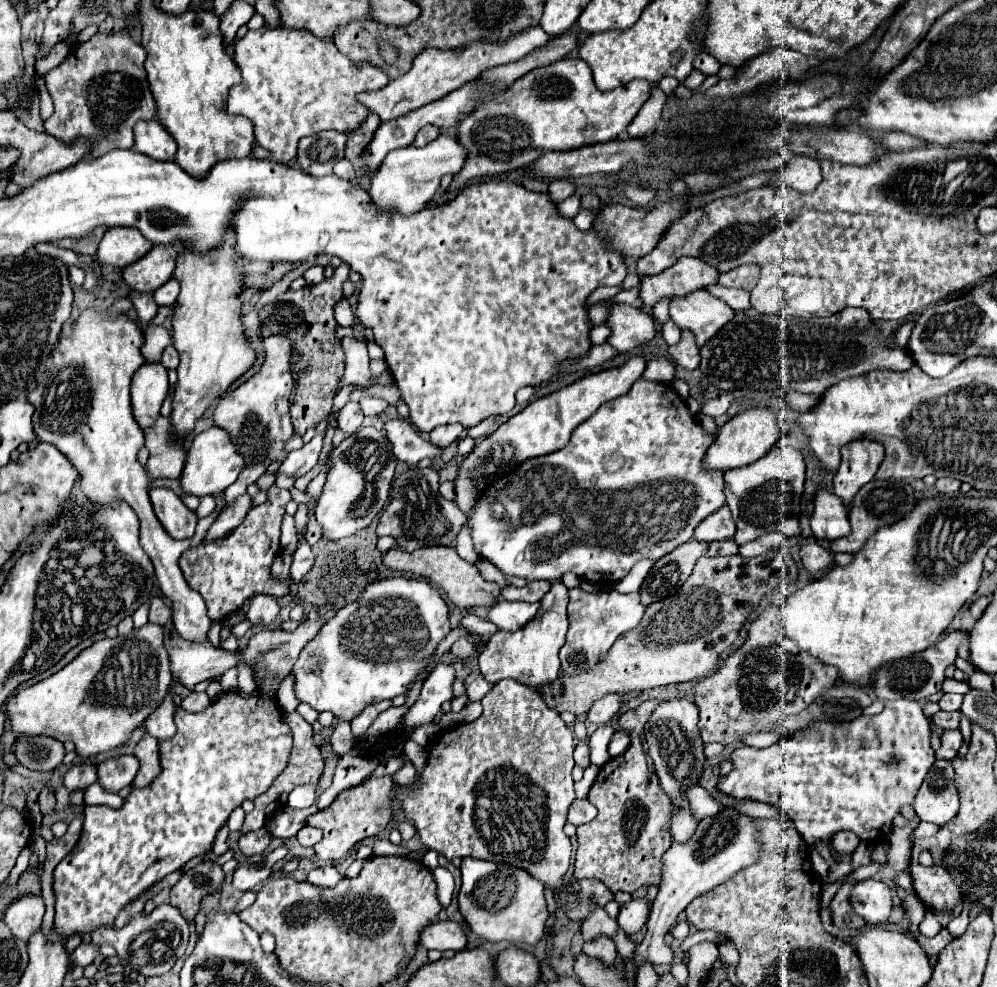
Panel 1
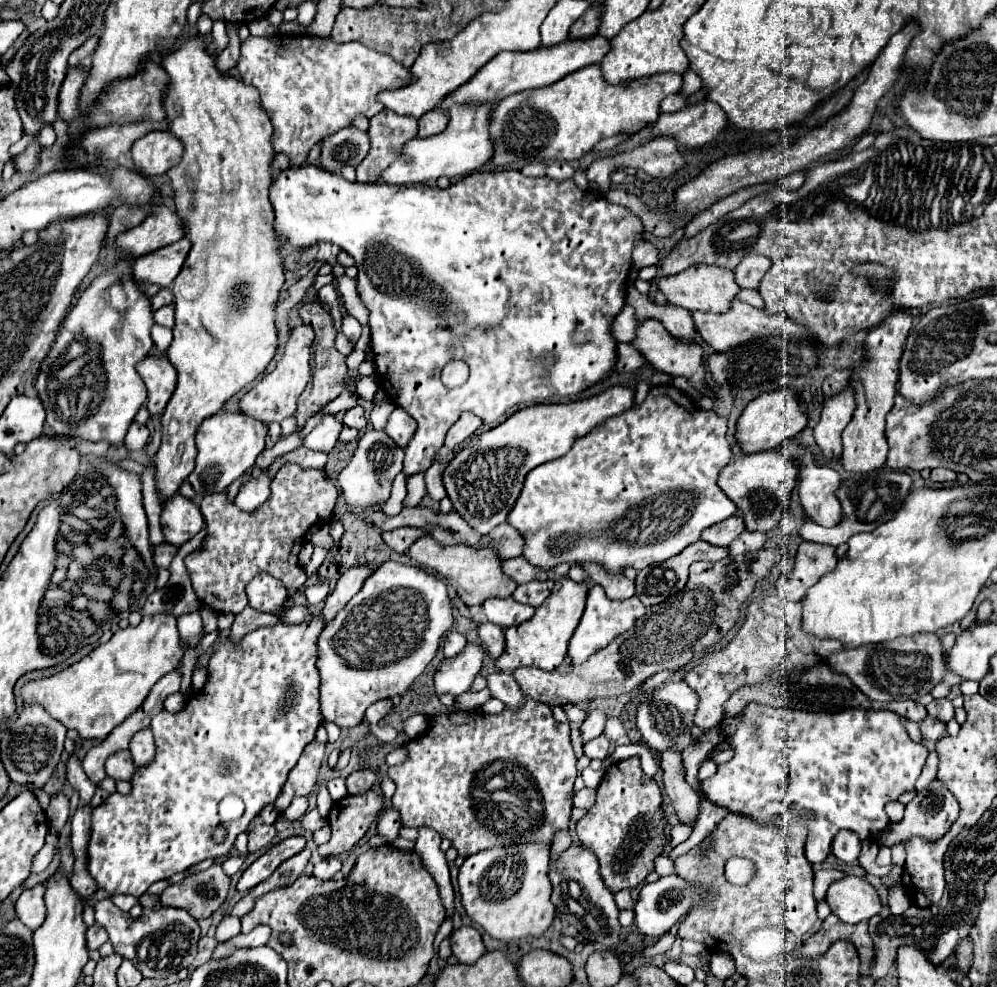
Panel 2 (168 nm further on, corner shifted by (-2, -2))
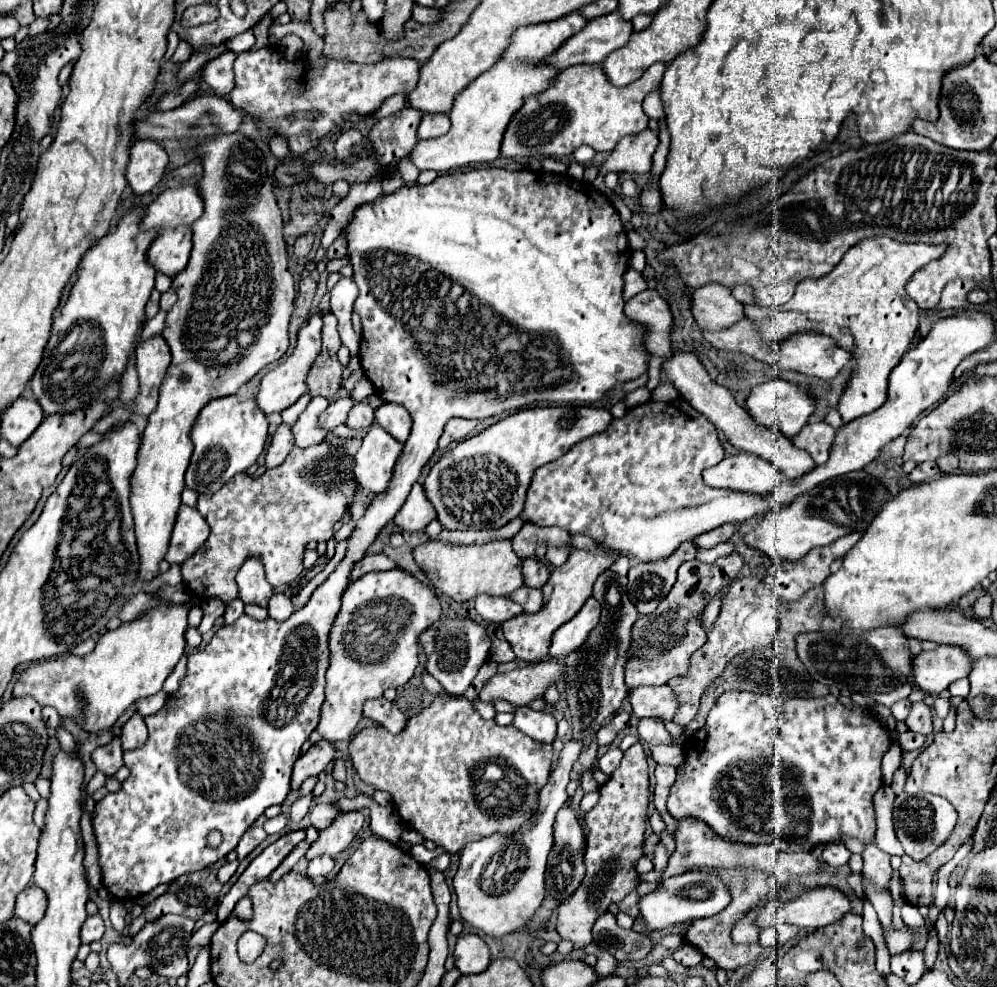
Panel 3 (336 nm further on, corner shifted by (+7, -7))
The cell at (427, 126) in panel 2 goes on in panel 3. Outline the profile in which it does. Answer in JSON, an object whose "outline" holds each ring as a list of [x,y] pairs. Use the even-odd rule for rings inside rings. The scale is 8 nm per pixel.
{"outline":[[[424,115],[418,127],[418,139],[432,139],[440,137],[450,129],[448,115]]]}

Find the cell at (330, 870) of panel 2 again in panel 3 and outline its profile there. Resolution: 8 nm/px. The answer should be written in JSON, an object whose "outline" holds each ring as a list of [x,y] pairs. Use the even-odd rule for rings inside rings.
{"outline":[[[324,855],[324,857],[316,857],[316,859],[312,859],[312,861],[308,863],[306,875],[308,875],[308,877],[328,875],[332,869],[334,869],[334,859],[328,857],[328,855]]]}

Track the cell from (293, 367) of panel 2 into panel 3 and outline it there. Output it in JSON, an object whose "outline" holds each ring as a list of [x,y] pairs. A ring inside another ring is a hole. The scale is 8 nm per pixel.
{"outline":[[[318,313],[310,315],[310,319],[304,323],[304,327],[300,327],[298,331],[298,341],[296,347],[292,351],[290,357],[286,357],[286,361],[282,361],[282,365],[278,365],[276,369],[270,369],[260,383],[260,391],[254,395],[254,401],[258,403],[258,407],[270,415],[270,413],[280,413],[284,409],[288,409],[290,405],[294,405],[304,393],[306,393],[306,373],[310,369],[310,365],[314,363],[316,355],[320,353],[320,331],[322,331],[322,319]]]}

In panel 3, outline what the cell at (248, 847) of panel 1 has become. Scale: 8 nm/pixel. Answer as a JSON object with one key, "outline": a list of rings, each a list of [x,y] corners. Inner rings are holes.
{"outline":[[[250,827],[250,829],[242,835],[242,839],[240,839],[238,847],[236,847],[238,859],[244,859],[244,857],[246,857],[250,851],[254,851],[264,839],[266,839],[266,831],[264,831],[262,827]]]}

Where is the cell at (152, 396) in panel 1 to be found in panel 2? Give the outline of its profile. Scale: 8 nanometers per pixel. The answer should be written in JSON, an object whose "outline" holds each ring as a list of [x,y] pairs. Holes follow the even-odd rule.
{"outline":[[[151,352],[147,358],[143,358],[137,364],[137,372],[143,378],[143,382],[147,384],[147,406],[151,416],[161,414],[175,390],[175,378],[177,372],[173,368],[173,364],[169,362],[167,354],[159,354],[159,352]]]}

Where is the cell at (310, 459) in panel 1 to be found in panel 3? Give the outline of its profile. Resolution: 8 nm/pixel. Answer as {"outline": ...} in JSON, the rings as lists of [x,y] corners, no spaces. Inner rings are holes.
{"outline":[[[340,397],[338,401],[332,401],[330,407],[318,417],[318,425],[326,433],[332,433],[338,425],[342,425],[346,421],[346,415],[348,415],[350,409],[352,409],[352,399],[350,397]]]}

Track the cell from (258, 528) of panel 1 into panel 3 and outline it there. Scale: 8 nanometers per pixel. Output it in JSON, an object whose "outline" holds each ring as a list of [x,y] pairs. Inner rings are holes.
{"outline":[[[320,443],[308,449],[292,449],[286,461],[274,469],[268,469],[258,479],[252,479],[248,473],[240,473],[234,479],[230,479],[220,491],[200,495],[198,497],[198,513],[208,521],[210,535],[196,551],[196,555],[188,557],[182,567],[182,585],[188,589],[188,593],[194,599],[208,601],[208,599],[220,599],[224,605],[232,603],[238,597],[236,587],[236,573],[242,567],[242,563],[250,557],[258,557],[266,569],[268,583],[272,587],[280,585],[292,585],[300,573],[302,573],[302,555],[308,541],[328,541],[334,531],[334,523],[340,521],[344,515],[344,509],[350,503],[350,497],[354,493],[352,489],[354,477],[352,477],[352,461],[346,459],[336,447],[328,443]]]}

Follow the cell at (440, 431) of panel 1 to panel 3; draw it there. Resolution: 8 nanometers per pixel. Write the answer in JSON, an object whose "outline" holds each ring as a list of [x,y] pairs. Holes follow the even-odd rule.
{"outline":[[[450,419],[450,423],[444,427],[438,449],[448,449],[450,445],[454,445],[458,441],[468,439],[476,425],[478,425],[478,421],[474,421],[474,419]]]}

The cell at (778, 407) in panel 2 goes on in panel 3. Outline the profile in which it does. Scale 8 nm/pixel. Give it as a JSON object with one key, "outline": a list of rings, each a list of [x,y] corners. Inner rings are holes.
{"outline":[[[772,379],[772,381],[766,381],[762,385],[756,385],[750,393],[750,397],[746,399],[746,409],[750,411],[750,417],[766,427],[766,429],[772,429],[772,431],[778,431],[782,433],[784,437],[794,437],[804,425],[806,425],[806,419],[812,415],[814,411],[814,399],[810,395],[806,395],[802,389],[798,389],[796,385],[784,381],[784,379]]]}

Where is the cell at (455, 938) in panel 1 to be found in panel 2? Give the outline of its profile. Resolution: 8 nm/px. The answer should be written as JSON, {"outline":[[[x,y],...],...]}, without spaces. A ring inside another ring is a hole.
{"outline":[[[461,926],[459,930],[455,930],[451,934],[451,946],[461,964],[475,964],[487,952],[481,934],[471,926]]]}

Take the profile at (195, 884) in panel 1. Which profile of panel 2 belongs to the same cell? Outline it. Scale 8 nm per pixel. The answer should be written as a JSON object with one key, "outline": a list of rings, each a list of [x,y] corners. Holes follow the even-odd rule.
{"outline":[[[213,864],[205,872],[193,874],[169,886],[159,902],[163,906],[185,908],[195,920],[209,918],[225,900],[231,878],[223,872],[221,864]]]}

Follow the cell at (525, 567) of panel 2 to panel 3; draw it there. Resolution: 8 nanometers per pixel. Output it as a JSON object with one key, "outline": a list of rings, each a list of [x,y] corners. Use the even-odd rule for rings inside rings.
{"outline":[[[524,559],[522,561],[522,575],[524,575],[524,585],[542,587],[548,581],[550,571],[548,571],[548,567],[542,561]]]}

